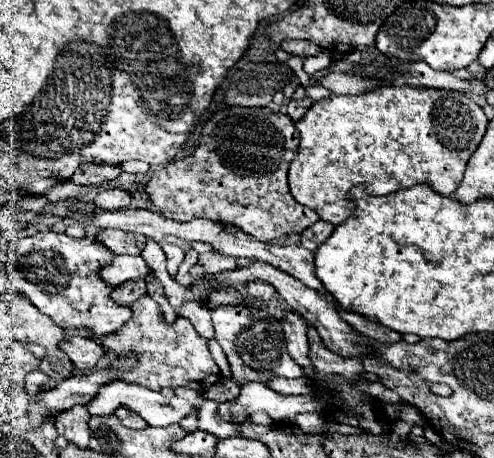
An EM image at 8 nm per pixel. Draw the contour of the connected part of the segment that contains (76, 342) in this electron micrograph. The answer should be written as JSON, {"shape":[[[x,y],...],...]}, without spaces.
{"shape":[[[73,336],[63,340],[61,350],[71,358],[71,362],[79,370],[93,370],[97,362],[105,356],[105,350],[101,344],[97,344],[93,338],[83,338],[83,336]]]}

